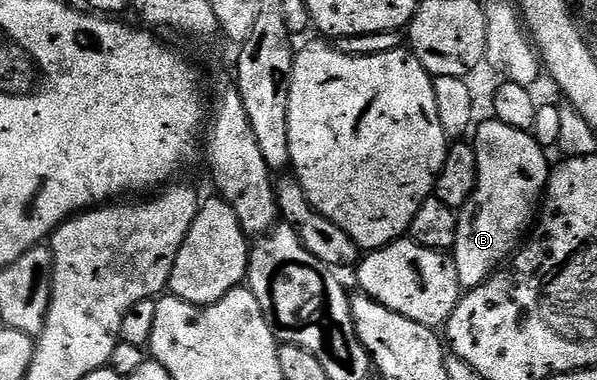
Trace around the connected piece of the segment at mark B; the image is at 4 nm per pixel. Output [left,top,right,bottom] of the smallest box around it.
[454,120,550,291]

